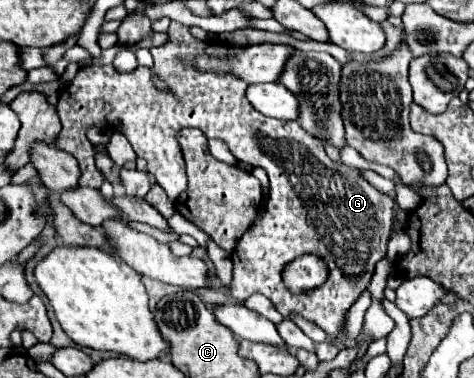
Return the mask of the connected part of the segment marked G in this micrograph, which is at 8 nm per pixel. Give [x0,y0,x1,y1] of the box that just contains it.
[56,21,394,347]

